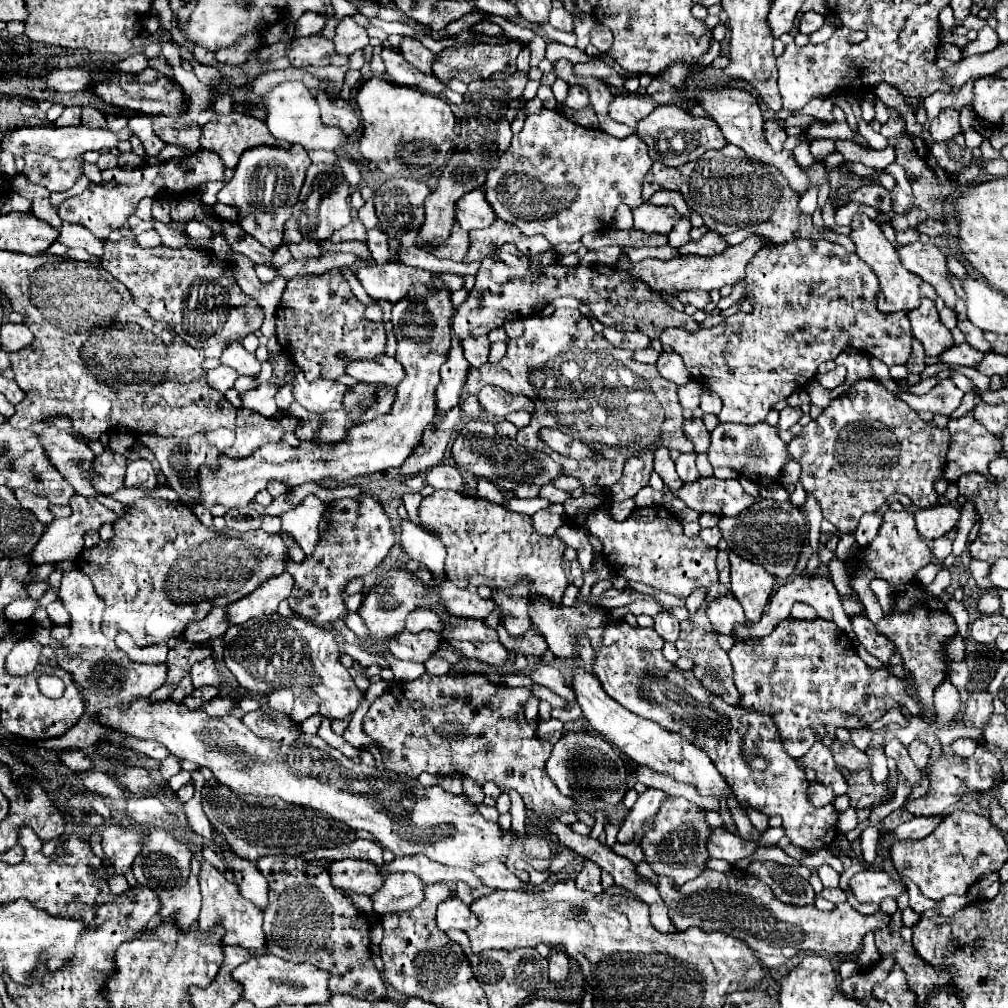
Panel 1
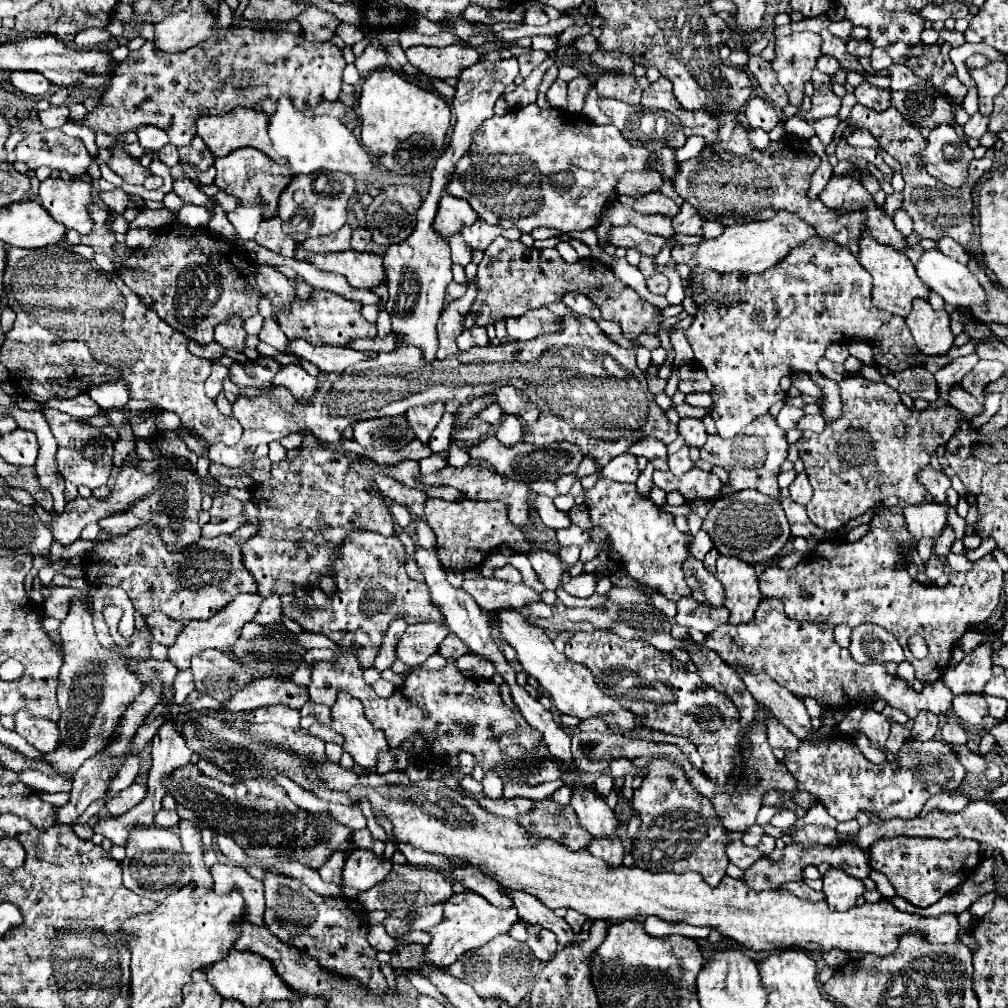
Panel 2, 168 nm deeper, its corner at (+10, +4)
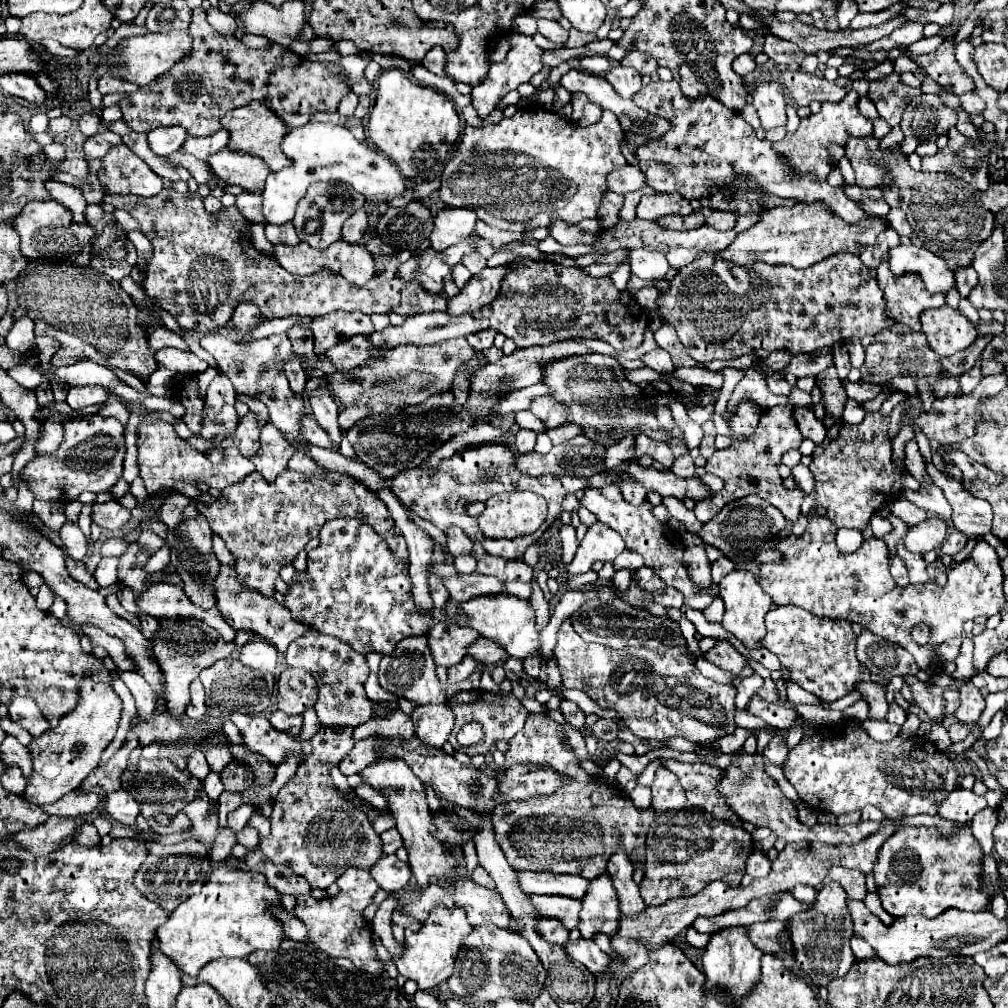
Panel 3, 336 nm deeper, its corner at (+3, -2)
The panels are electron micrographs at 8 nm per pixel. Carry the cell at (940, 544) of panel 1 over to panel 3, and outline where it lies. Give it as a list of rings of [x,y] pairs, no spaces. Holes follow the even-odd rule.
[[[951,531],[949,537],[947,537],[947,541],[945,541],[943,547],[941,547],[941,553],[945,553],[945,555],[955,555],[955,553],[959,553],[965,545],[967,545],[967,535],[963,535],[963,533],[959,533],[959,531]]]

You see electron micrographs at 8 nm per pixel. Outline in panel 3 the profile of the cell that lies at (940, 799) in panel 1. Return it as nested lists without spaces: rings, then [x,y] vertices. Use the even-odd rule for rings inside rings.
[[[855,721],[823,725],[813,735],[803,737],[799,745],[789,751],[783,773],[785,779],[797,789],[801,801],[813,807],[815,811],[841,815],[863,809],[865,805],[875,805],[885,813],[887,819],[921,813],[937,815],[937,807],[941,805],[941,801],[959,785],[955,763],[947,755],[943,755],[937,747],[933,747],[927,739],[895,737],[893,741],[879,743],[869,737],[869,733],[861,727],[861,723]]]

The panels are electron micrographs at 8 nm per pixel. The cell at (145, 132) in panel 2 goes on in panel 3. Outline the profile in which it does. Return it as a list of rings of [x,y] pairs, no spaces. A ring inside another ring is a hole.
[[[179,125],[175,127],[159,127],[149,131],[149,145],[159,155],[171,155],[179,151],[187,139],[187,131]]]

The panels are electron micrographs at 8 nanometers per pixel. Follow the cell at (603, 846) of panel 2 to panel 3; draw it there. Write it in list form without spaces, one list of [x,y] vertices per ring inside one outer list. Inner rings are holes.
[[[607,873],[589,881],[587,895],[581,899],[581,921],[579,931],[585,939],[591,939],[599,933],[617,935],[619,931],[619,909],[613,905],[617,899],[611,877]]]

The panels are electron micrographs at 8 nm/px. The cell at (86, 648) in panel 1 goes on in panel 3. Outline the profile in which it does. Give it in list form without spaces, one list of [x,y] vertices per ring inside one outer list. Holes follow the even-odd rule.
[[[85,679],[81,683],[77,707],[61,717],[59,725],[53,731],[45,731],[29,745],[29,751],[33,755],[33,771],[21,797],[27,799],[29,805],[43,807],[47,803],[59,801],[65,793],[75,791],[83,779],[99,765],[103,749],[115,737],[121,709],[121,699],[109,685]]]

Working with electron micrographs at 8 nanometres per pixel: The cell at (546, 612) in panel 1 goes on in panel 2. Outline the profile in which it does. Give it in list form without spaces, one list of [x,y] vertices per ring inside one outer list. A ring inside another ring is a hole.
[[[486,577],[466,579],[462,583],[462,589],[470,593],[482,609],[500,609],[504,605],[512,609],[522,609],[532,601],[540,601],[540,593],[524,583],[516,585],[516,583],[486,579]]]

